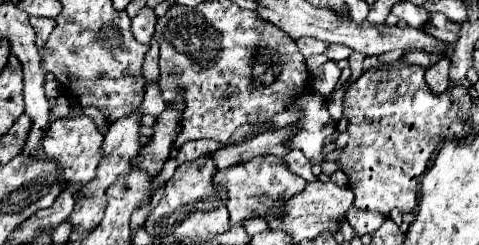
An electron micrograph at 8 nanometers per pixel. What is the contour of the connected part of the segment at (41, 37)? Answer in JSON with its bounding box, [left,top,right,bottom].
[30,18,56,48]

